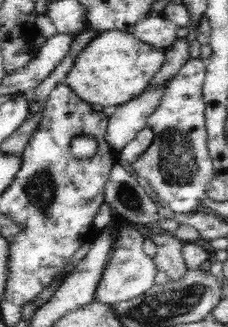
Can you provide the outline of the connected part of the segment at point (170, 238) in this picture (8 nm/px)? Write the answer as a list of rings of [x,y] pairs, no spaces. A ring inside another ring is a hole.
[[[155,230],[151,240],[157,244],[154,255],[155,266],[159,271],[167,274],[169,279],[181,279],[189,269],[182,256],[184,242],[174,236],[174,233]]]

